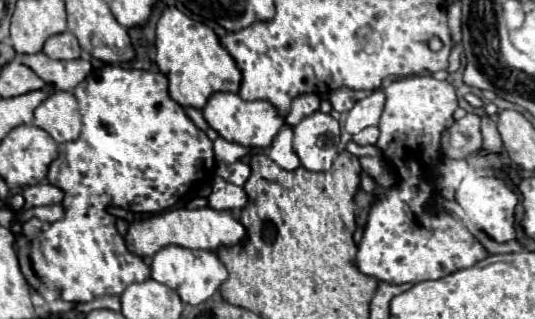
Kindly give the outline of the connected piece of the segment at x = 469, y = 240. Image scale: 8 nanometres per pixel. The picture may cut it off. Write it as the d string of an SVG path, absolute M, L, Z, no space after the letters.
M408 76L390 82L384 88L386 108L380 118L378 146L390 160L390 168L398 172L398 186L382 188L370 176L362 174L362 188L378 196L370 210L362 242L358 244L356 266L362 274L374 276L390 284L416 284L438 280L456 270L470 268L484 260L488 252L480 242L450 214L428 214L426 202L436 196L434 166L440 162L440 134L452 124L452 114L458 108L458 98L448 82L438 82L432 76Z

